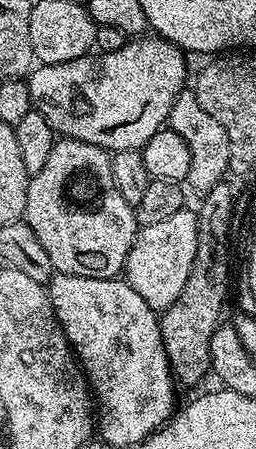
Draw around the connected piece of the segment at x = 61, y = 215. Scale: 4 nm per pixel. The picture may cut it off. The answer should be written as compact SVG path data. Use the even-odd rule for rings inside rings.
M74 138L54 141L47 164L30 177L23 220L31 232L35 232L39 244L43 244L56 273L88 278L118 277L125 269L125 258L131 252L139 229L134 207L129 206L119 188L115 188L110 151Z

